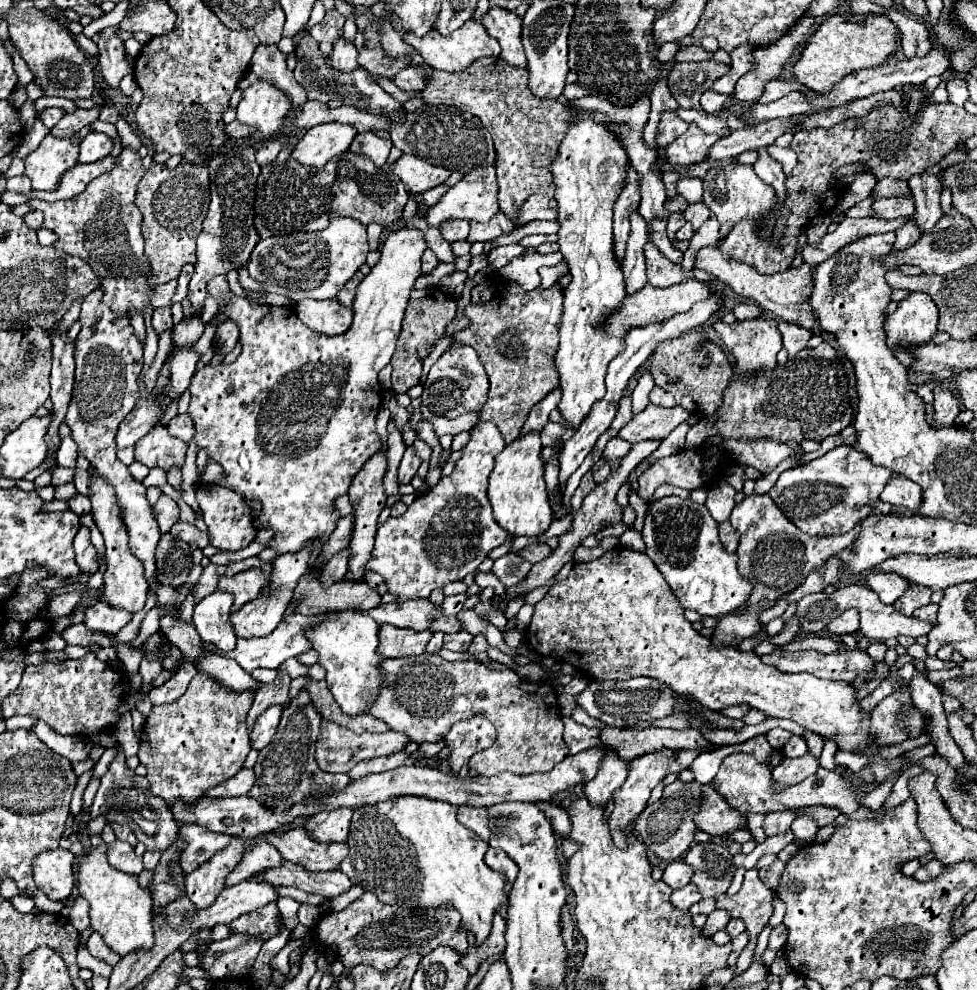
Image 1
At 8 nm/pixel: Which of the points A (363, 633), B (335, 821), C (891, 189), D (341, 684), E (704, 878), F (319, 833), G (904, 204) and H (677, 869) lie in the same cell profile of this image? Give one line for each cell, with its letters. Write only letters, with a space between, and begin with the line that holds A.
A D
B F
C
E
G
H

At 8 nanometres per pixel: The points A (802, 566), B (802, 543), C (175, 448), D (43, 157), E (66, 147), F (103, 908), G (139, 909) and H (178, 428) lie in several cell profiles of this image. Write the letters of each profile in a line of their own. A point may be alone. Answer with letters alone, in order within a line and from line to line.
A B
C
D E
F G
H

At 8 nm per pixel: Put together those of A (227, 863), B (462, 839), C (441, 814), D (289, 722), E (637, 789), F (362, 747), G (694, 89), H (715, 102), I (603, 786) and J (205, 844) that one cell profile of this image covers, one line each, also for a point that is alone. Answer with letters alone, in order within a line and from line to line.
A
B C
D
E
F
G
H
I
J

